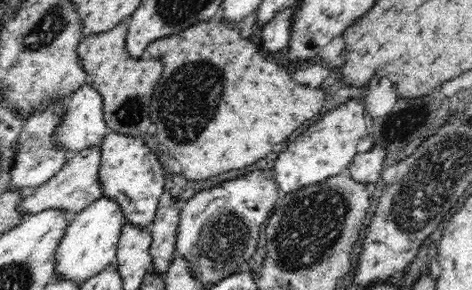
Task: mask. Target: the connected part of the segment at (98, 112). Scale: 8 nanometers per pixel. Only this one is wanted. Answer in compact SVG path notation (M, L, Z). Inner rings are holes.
M89 80L75 89L68 97L66 105L66 115L62 125L56 131L56 142L64 150L68 150L71 155L76 154L81 149L100 144L106 135L106 122L104 121L104 98L96 90L96 86Z

